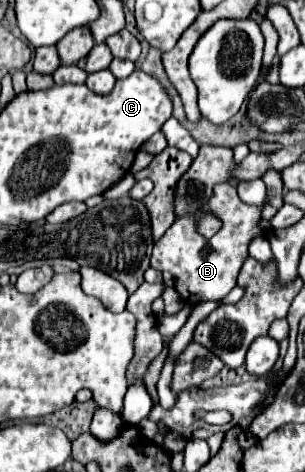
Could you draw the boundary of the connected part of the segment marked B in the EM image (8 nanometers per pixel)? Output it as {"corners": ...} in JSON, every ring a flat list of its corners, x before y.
{"corners":[[222,183,214,187,212,197,202,205,204,213,214,213,222,221,222,229,206,239,196,229,196,213,186,213,186,217,176,217,170,229,154,243,154,251,150,257,150,267,158,271,170,271,176,281,176,291,182,295,184,289,196,297,198,301,218,301,224,295,228,295,236,287,238,271,248,257,248,243,250,237,262,235,262,231,256,227,260,219,260,211,252,205,246,205,240,201,236,187,230,183]]}

